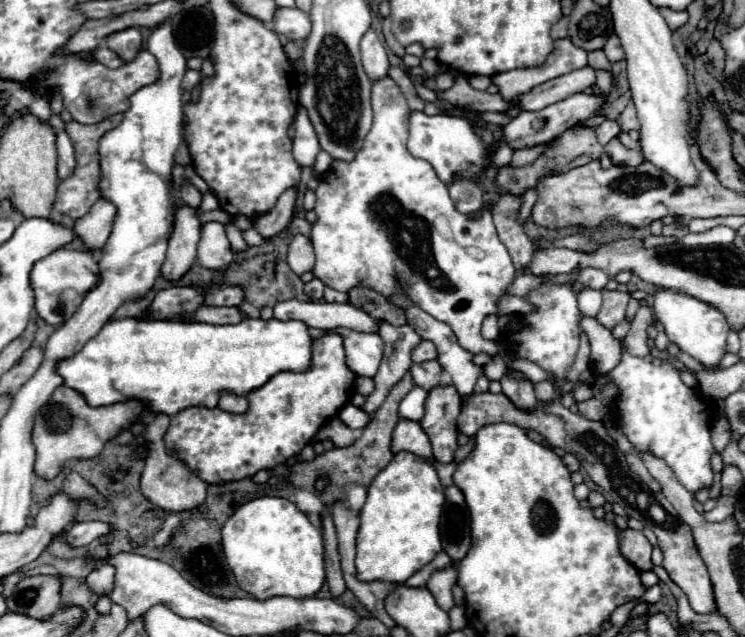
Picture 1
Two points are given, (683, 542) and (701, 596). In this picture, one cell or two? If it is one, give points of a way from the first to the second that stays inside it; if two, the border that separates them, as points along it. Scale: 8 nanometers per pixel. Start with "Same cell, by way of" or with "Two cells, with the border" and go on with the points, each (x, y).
Same cell, by way of (688, 583)

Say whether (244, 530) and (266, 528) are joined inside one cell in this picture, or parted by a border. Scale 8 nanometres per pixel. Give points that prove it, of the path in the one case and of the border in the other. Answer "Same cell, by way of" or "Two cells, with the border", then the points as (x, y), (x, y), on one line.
Same cell, by way of (258, 521)

